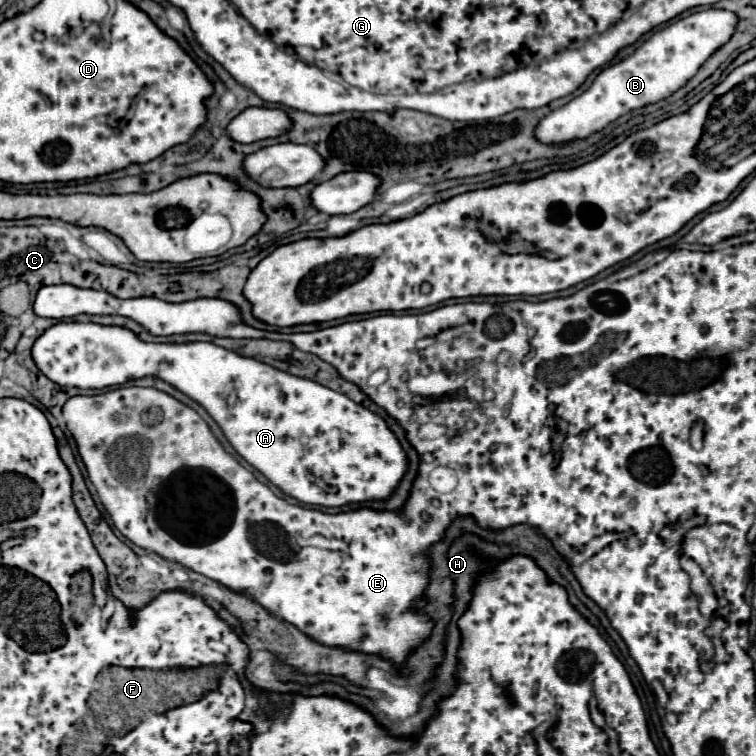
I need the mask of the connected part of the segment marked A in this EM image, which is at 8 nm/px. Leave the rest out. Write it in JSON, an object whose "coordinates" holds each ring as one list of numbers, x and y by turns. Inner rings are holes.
{"coordinates":[[56,323,46,329,32,347,32,357,56,385,102,389,122,385,146,375,160,377,190,399,198,401,218,423,230,445,239,455,288,497,306,505,342,507,348,503,386,501,408,471,408,455,386,421,370,409,354,403,346,395,326,389,316,381,290,377,280,369,270,369,260,361,250,361,234,351,214,343,144,343,122,327,104,327,96,323]]}

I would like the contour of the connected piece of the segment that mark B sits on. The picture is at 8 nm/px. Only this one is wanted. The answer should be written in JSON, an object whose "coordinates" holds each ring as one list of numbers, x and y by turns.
{"coordinates":[[706,9,670,23,644,41,630,57,602,69,582,95,548,113,536,125,534,137,544,145,562,147,574,139,586,139,592,133,602,131,606,125,634,109,642,109,674,95,698,73,714,51,728,43,736,25,738,15,728,9]]}

